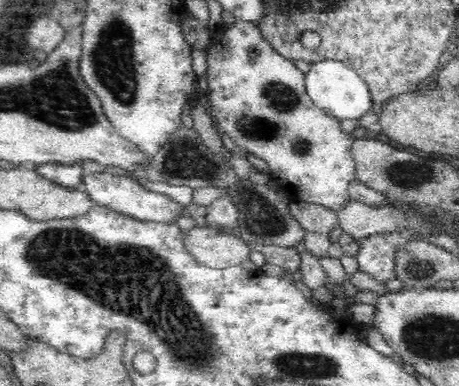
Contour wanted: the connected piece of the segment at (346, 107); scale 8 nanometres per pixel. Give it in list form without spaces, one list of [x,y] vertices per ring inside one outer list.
[[[325,60],[315,62],[305,74],[308,96],[325,115],[338,120],[360,119],[372,110],[373,98],[360,75],[342,61]]]

